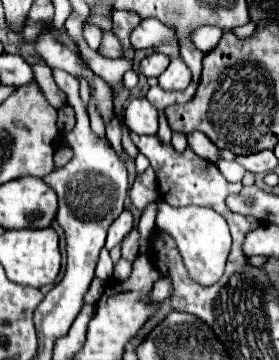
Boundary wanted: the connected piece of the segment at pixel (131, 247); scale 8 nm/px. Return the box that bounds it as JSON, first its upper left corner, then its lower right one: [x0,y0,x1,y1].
[121,213,141,262]

